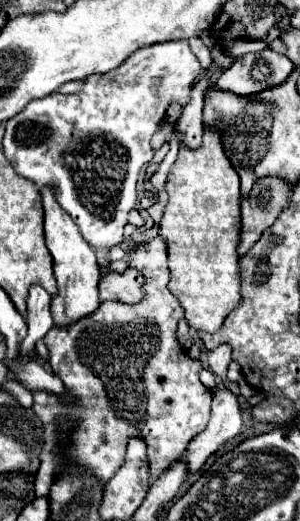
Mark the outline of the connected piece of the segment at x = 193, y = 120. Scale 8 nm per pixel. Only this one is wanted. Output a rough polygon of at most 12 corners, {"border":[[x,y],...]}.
{"border":[[210,79],[196,81],[188,105],[174,123],[184,145],[202,145],[204,89]]}

